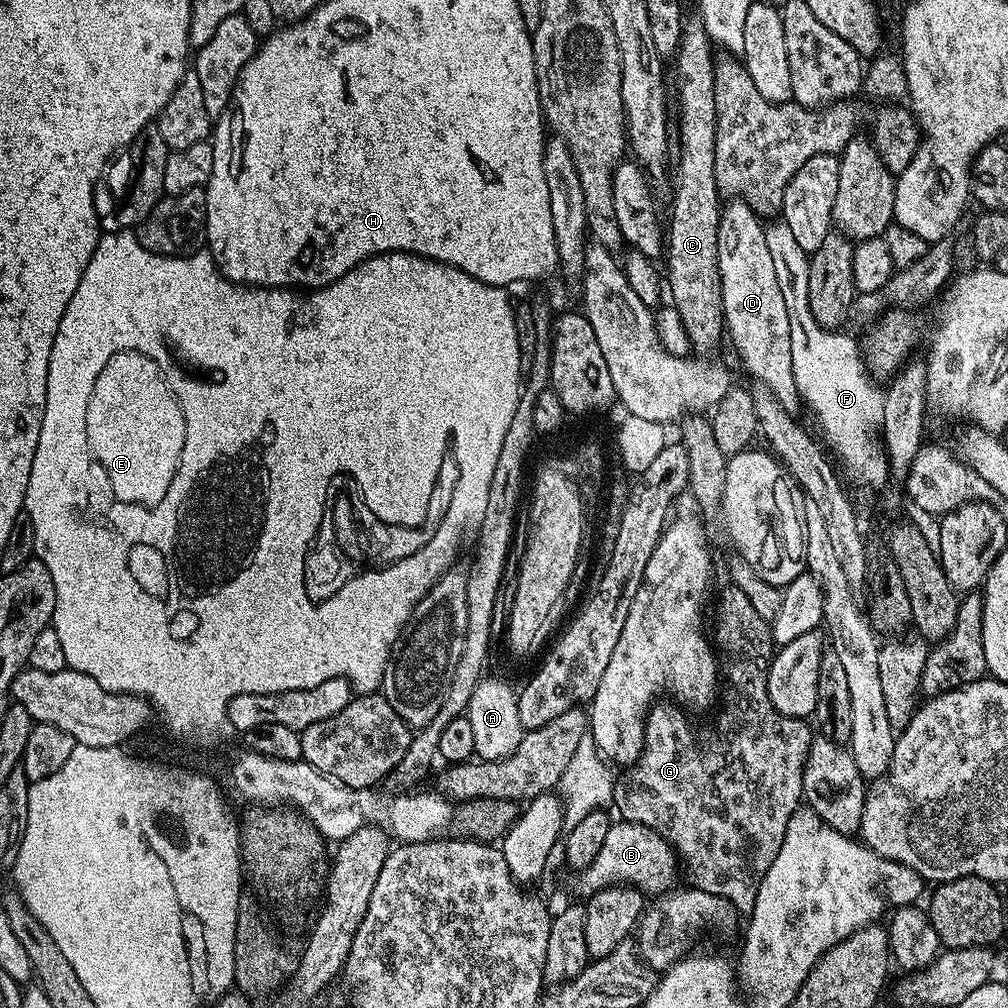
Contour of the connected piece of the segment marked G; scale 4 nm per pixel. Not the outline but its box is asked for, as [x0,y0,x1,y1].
[610,586,814,914]

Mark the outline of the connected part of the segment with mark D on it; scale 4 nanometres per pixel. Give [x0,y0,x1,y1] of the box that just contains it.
[717,199,802,413]

